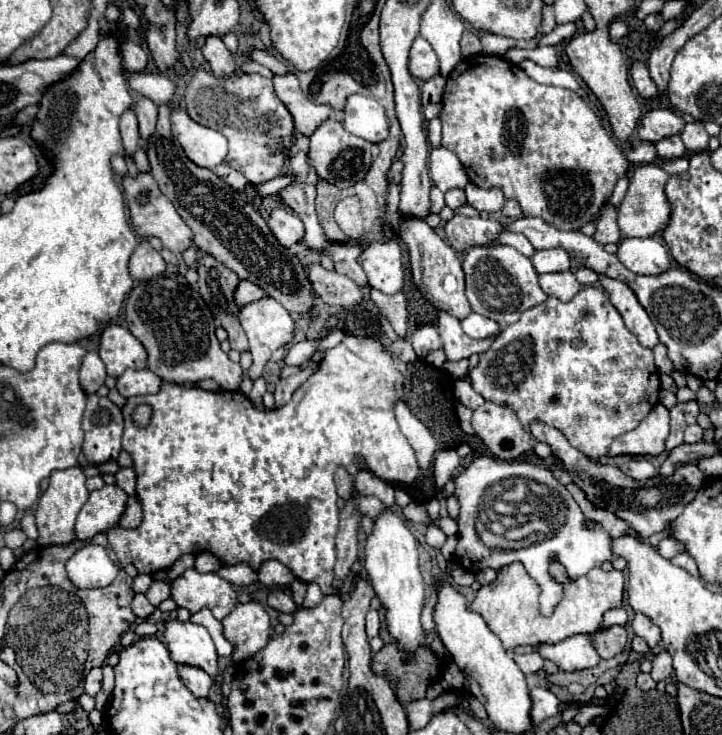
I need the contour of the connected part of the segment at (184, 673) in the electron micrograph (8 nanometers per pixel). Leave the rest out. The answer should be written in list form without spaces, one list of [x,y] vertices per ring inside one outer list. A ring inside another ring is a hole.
[[[181,664],[177,668],[179,668],[181,680],[185,682],[185,686],[189,690],[193,690],[193,694],[197,694],[197,698],[203,698],[209,694],[213,678],[205,670],[201,670],[197,666],[189,666],[189,664]]]

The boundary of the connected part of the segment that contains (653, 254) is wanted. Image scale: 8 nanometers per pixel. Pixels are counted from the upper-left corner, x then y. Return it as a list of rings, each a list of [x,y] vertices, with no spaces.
[[[625,238],[619,242],[617,258],[635,274],[661,274],[669,270],[667,248],[657,238]]]

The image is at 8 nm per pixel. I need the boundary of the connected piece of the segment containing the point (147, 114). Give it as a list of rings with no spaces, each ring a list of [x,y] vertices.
[[[141,98],[135,106],[135,114],[139,118],[139,136],[143,140],[149,140],[151,134],[155,132],[155,122],[157,122],[157,106],[149,102],[149,98]]]

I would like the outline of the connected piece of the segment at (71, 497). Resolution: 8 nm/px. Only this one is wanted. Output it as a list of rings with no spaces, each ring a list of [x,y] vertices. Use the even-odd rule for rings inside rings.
[[[77,464],[73,468],[65,468],[65,470],[53,470],[51,478],[49,478],[49,488],[41,494],[37,510],[35,510],[35,518],[37,518],[37,528],[39,528],[39,538],[37,542],[41,546],[51,546],[51,544],[69,544],[75,540],[75,518],[81,510],[81,506],[87,502],[89,498],[89,490],[85,486],[85,472],[83,468]]]

